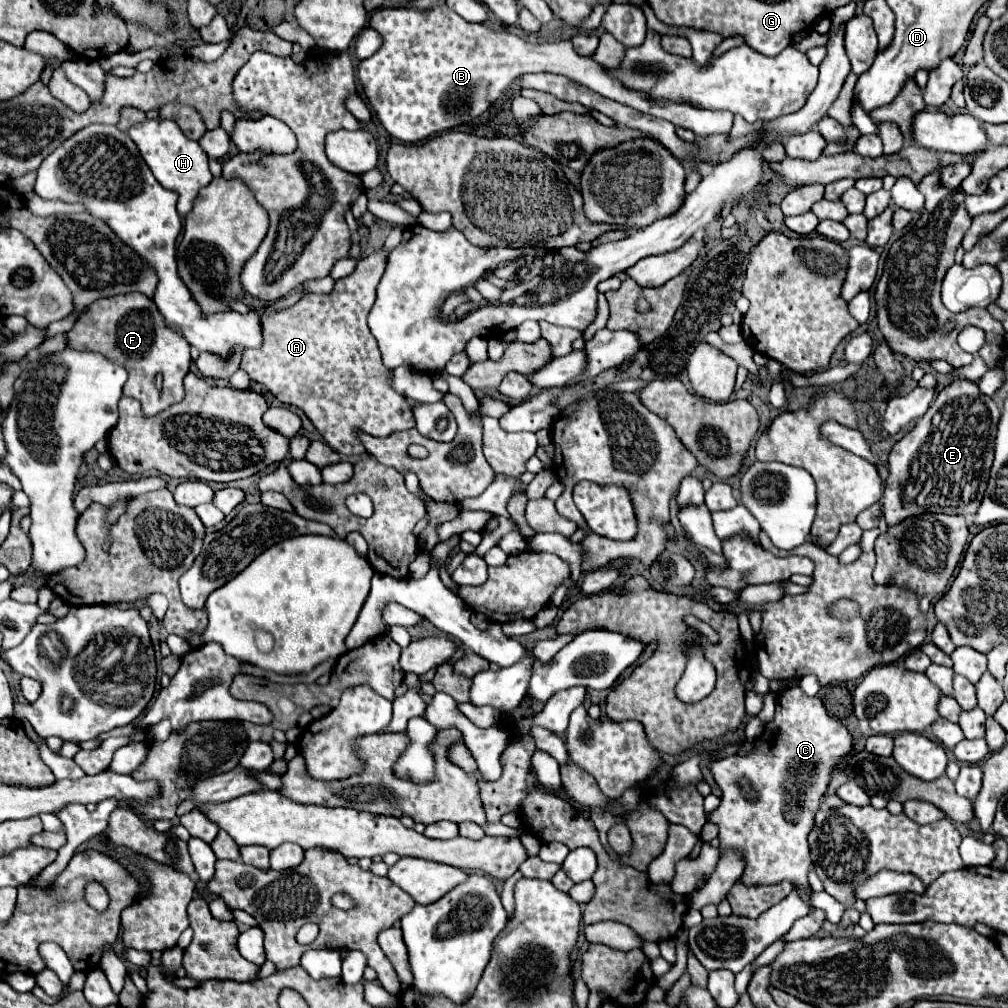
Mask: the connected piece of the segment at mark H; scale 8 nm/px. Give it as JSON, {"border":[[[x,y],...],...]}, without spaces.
{"border":[[[162,118],[146,120],[142,124],[134,124],[128,130],[128,136],[138,146],[140,154],[142,154],[144,162],[148,164],[148,168],[152,170],[154,178],[164,188],[178,192],[178,196],[180,196],[178,198],[178,214],[186,216],[194,206],[198,190],[212,180],[212,174],[210,174],[210,168],[208,168],[208,156],[204,154],[200,144],[194,142],[194,140],[186,140],[186,136],[180,132],[180,128],[174,122],[162,120]]]}

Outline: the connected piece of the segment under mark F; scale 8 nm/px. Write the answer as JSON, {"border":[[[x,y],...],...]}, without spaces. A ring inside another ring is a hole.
{"border":[[[140,292],[118,294],[94,300],[76,320],[74,328],[64,334],[68,348],[80,352],[98,352],[108,360],[126,368],[128,380],[124,396],[132,396],[142,404],[144,416],[156,416],[172,404],[184,400],[184,376],[190,368],[190,344],[164,324],[156,304]],[[156,374],[162,374],[162,388],[156,388]]]}

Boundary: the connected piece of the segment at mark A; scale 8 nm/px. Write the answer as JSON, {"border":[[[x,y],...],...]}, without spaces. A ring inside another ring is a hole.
{"border":[[[378,250],[366,258],[360,258],[356,270],[336,280],[336,288],[330,294],[306,294],[292,308],[284,312],[276,312],[262,318],[262,336],[264,348],[246,350],[246,358],[242,358],[240,368],[248,372],[250,380],[264,384],[282,404],[290,404],[300,408],[316,426],[316,430],[324,436],[330,448],[340,454],[362,454],[364,446],[356,438],[354,430],[360,428],[372,436],[390,436],[398,430],[414,428],[412,408],[404,402],[404,398],[394,392],[386,380],[388,370],[380,360],[380,350],[376,338],[368,328],[368,314],[376,300],[376,286],[384,274],[386,256],[384,250]]]}

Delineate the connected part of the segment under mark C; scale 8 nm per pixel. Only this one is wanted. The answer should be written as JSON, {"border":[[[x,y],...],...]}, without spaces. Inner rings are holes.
{"border":[[[790,686],[776,696],[776,716],[770,724],[766,724],[762,736],[756,740],[756,750],[748,756],[722,758],[710,766],[714,780],[722,790],[722,804],[708,814],[708,822],[718,826],[720,852],[726,852],[730,848],[742,854],[744,872],[738,880],[740,884],[744,886],[780,884],[788,880],[790,884],[794,884],[798,896],[812,908],[810,902],[812,888],[806,878],[812,862],[810,862],[810,850],[806,838],[808,832],[812,830],[812,820],[820,806],[820,798],[826,792],[830,772],[840,762],[840,758],[850,752],[850,748],[852,748],[850,732],[838,720],[828,716],[822,700],[818,696],[814,698],[806,696],[798,686]],[[742,778],[748,780],[750,786],[754,788],[756,800],[750,802],[742,796],[742,790],[738,786]]]}

